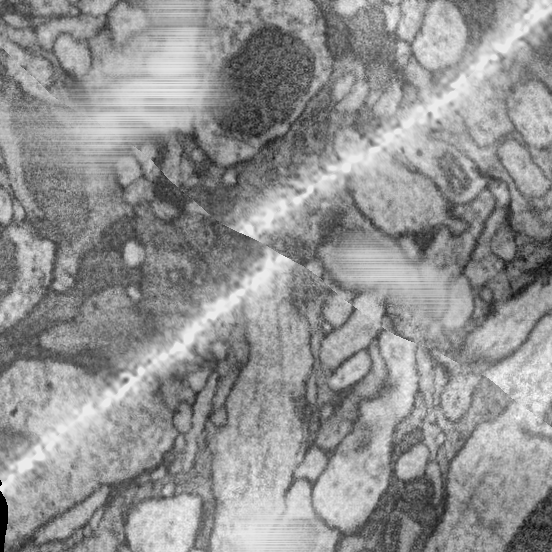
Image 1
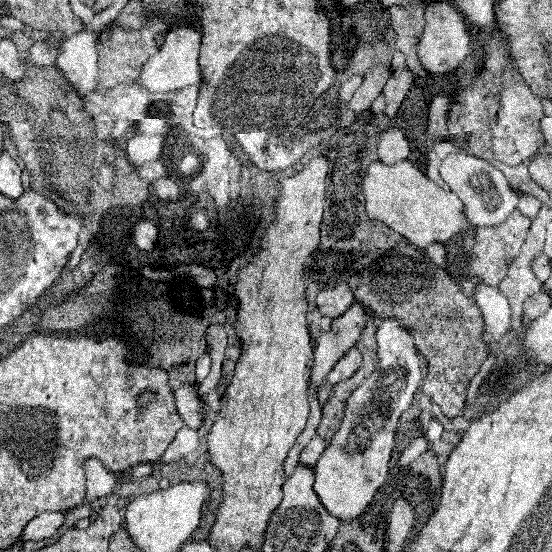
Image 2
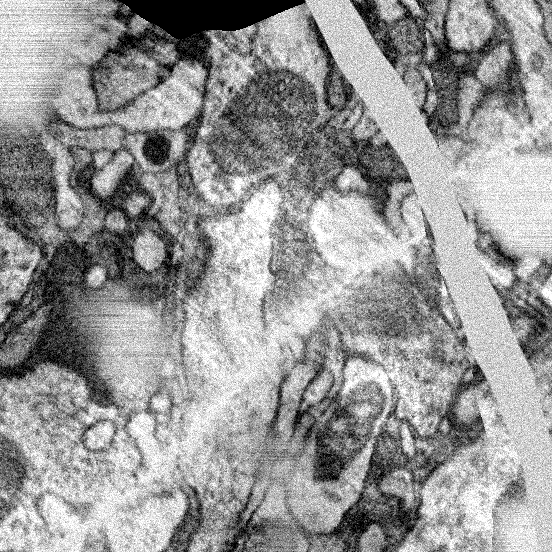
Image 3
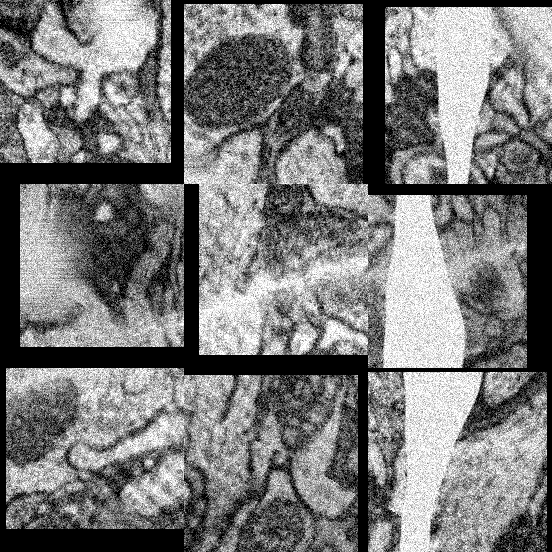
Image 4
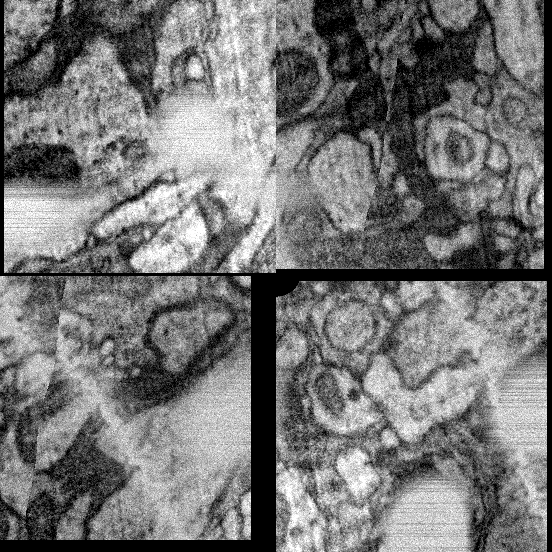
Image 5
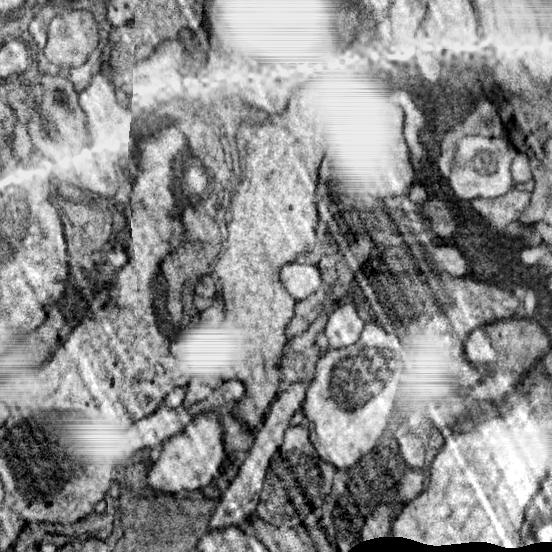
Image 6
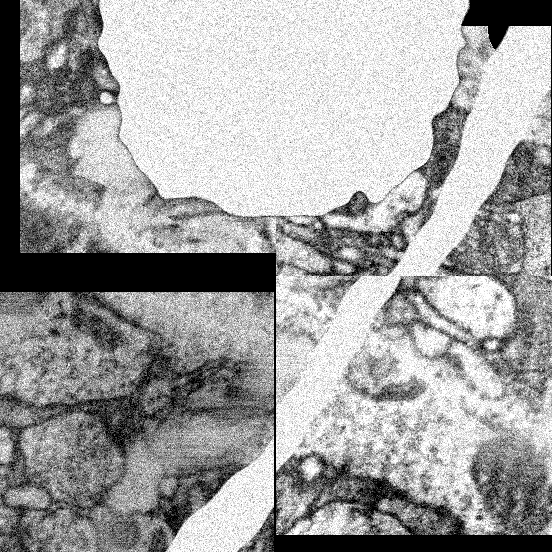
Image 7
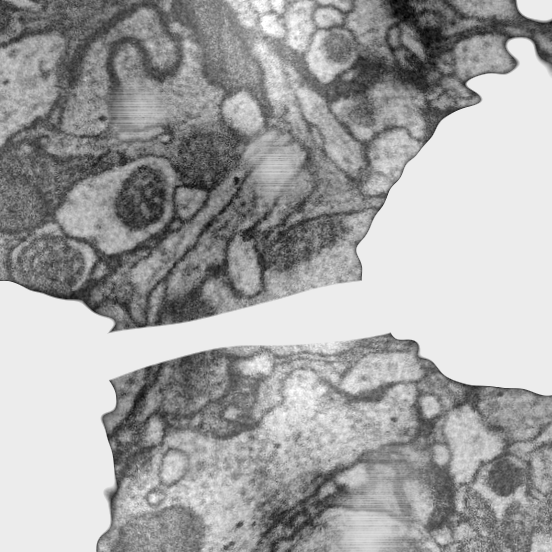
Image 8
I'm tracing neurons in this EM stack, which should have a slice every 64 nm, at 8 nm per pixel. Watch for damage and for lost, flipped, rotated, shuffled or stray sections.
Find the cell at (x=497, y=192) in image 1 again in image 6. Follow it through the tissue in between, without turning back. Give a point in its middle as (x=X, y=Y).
(x=522, y=173)

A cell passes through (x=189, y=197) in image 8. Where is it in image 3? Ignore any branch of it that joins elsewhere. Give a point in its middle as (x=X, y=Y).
(x=318, y=392)

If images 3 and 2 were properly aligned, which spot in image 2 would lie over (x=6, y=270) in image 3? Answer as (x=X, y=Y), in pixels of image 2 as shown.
(x=52, y=234)

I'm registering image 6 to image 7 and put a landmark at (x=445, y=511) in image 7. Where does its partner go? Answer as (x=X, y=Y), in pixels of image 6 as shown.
(x=41, y=372)

